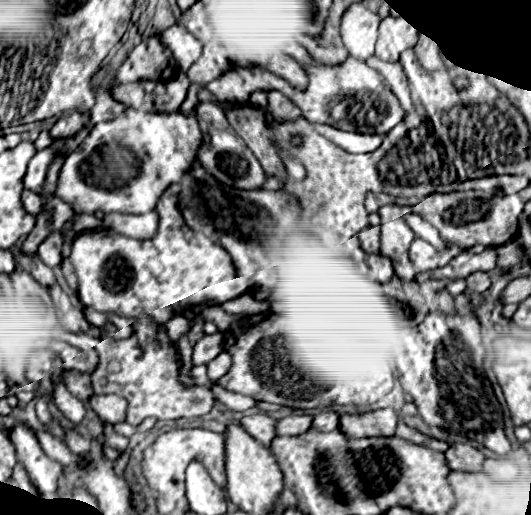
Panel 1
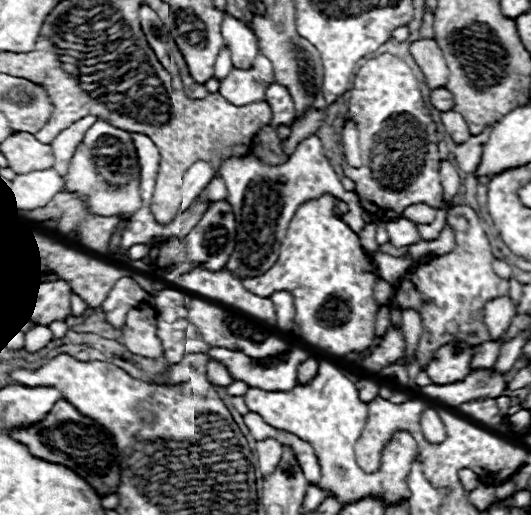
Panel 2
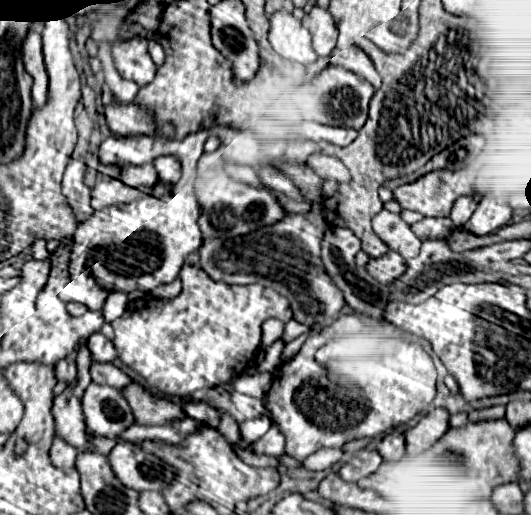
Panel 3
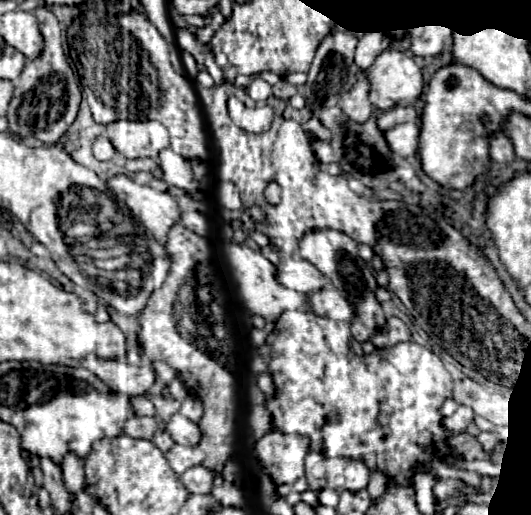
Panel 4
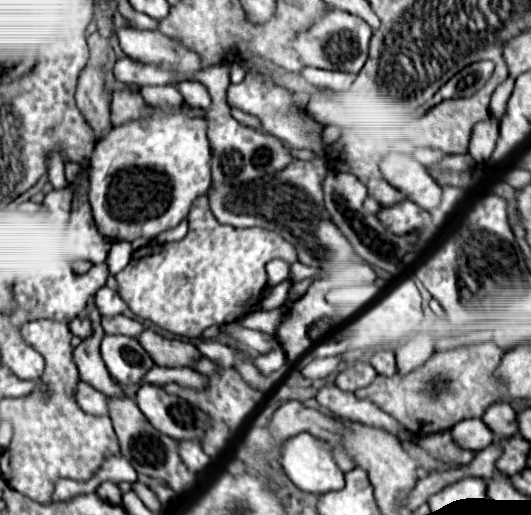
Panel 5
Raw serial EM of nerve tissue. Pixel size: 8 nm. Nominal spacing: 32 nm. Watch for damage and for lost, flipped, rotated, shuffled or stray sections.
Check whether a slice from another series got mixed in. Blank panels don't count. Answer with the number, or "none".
4

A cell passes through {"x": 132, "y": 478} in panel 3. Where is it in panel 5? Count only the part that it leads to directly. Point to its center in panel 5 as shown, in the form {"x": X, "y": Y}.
{"x": 176, "y": 418}

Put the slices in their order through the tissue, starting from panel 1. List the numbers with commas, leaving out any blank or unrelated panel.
1, 2, 3, 5

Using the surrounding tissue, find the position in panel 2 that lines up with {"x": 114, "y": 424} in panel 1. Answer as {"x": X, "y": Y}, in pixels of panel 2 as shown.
{"x": 514, "y": 310}

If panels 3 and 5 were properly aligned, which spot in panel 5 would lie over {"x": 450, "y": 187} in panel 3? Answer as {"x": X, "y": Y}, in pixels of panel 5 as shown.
{"x": 464, "y": 115}

